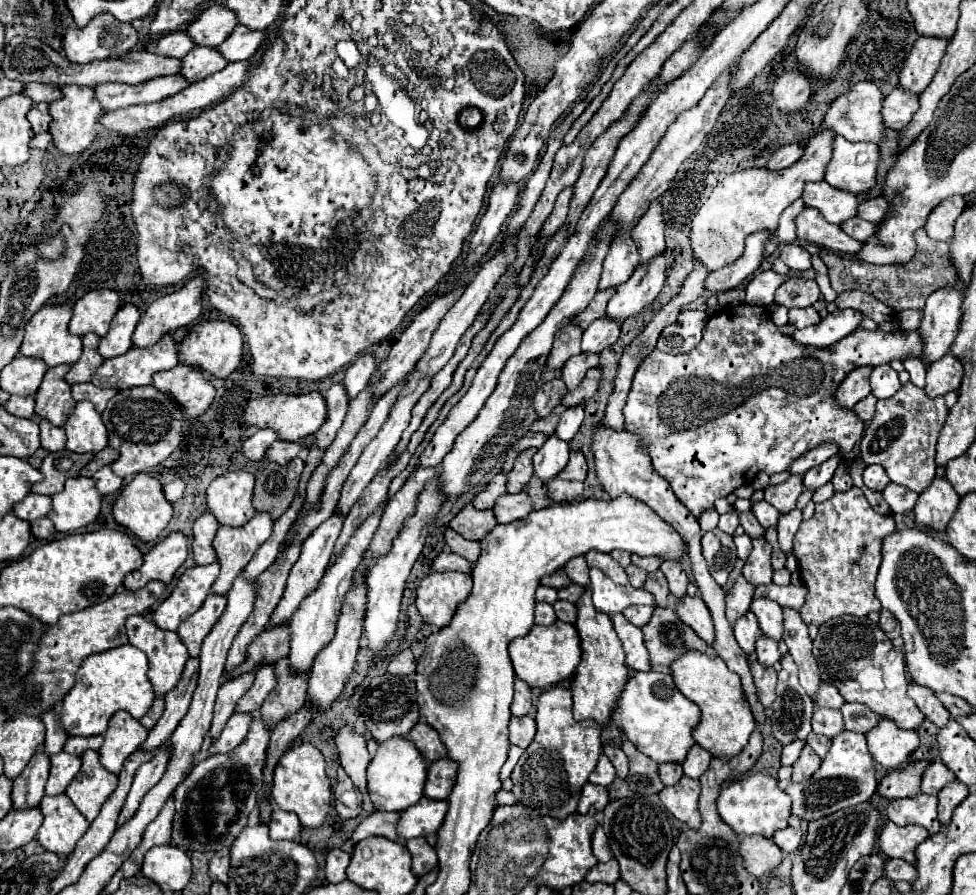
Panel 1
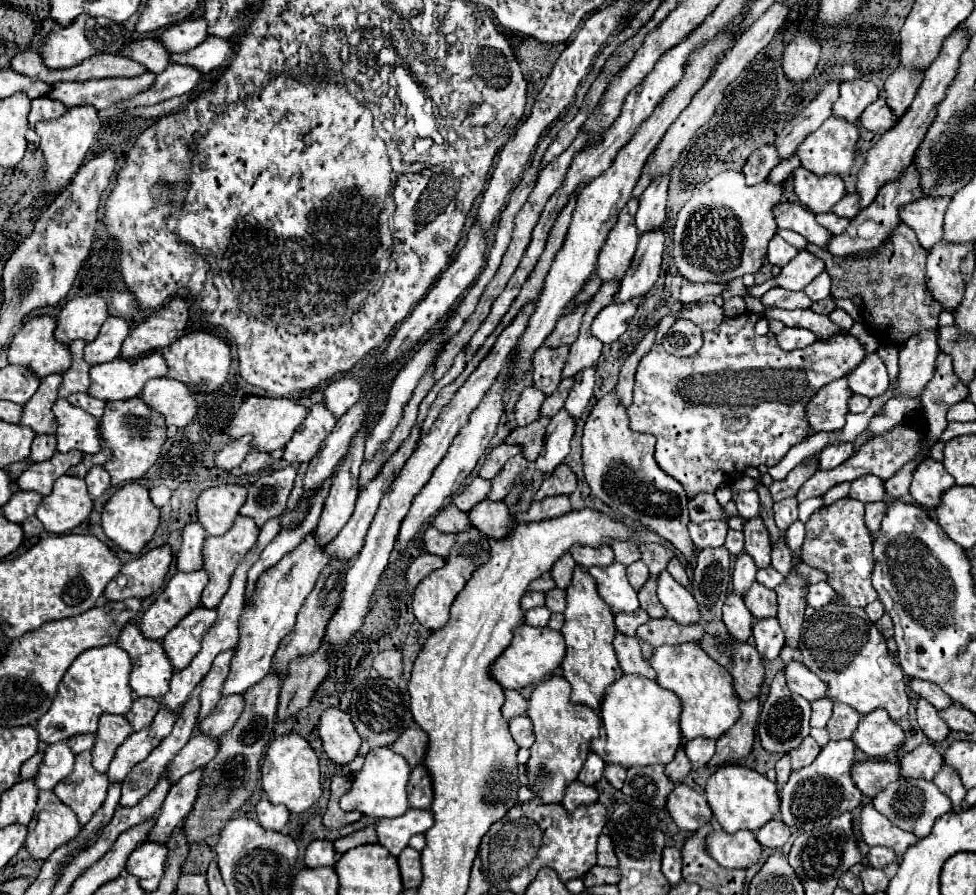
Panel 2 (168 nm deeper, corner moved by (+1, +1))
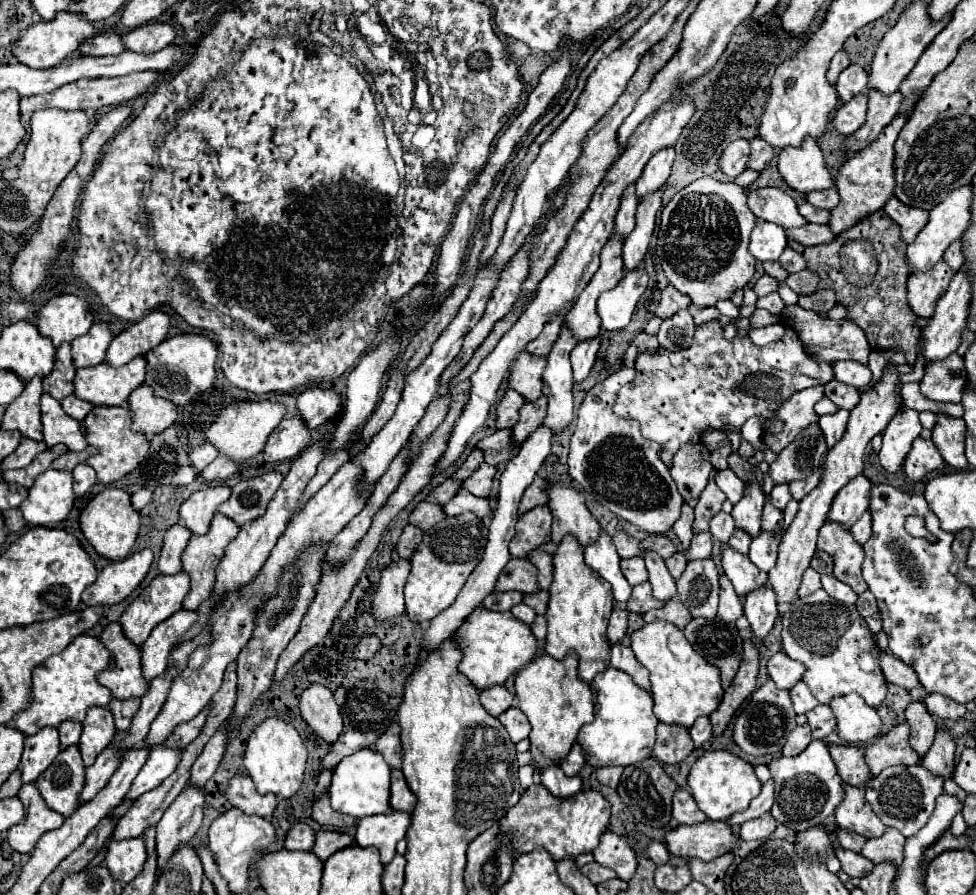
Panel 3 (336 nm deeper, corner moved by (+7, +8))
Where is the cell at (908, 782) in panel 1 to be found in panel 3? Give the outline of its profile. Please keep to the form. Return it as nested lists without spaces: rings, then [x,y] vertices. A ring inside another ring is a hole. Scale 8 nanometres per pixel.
[[[829,745],[829,753],[837,765],[837,771],[841,779],[847,785],[861,787],[871,779],[869,765],[865,763],[863,749],[861,747],[849,747],[849,745]]]

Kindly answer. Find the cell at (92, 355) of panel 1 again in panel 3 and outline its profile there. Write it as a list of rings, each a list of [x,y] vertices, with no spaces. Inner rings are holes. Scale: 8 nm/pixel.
[[[63,343],[57,349],[57,359],[53,371],[43,379],[43,389],[55,397],[63,399],[73,393],[73,377],[75,377],[75,365],[71,359],[71,343]]]

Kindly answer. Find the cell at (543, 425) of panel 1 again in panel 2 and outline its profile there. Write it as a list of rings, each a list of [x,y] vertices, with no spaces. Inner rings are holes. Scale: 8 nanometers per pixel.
[[[539,418],[539,420],[535,420],[533,424],[529,424],[525,428],[515,428],[505,438],[505,444],[521,446],[521,454],[529,462],[535,462],[535,458],[539,456],[539,452],[543,448],[543,436],[545,436],[547,424],[549,424],[549,418]]]

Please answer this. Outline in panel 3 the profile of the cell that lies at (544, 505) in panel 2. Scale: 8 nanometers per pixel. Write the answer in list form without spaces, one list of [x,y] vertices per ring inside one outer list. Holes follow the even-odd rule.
[[[539,505],[525,511],[515,527],[515,537],[509,543],[509,553],[513,557],[525,557],[529,551],[547,543],[551,537],[551,509],[549,505]]]

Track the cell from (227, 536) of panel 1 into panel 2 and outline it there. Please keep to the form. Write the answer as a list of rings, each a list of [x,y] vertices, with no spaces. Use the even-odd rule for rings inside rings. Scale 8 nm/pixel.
[[[237,516],[233,526],[223,536],[217,536],[217,538],[209,536],[205,540],[205,546],[203,546],[203,570],[209,576],[209,584],[205,586],[205,590],[201,594],[201,606],[217,608],[217,604],[221,602],[221,596],[225,596],[225,592],[229,590],[229,580],[231,580],[231,574],[235,572],[237,564],[243,560],[245,552],[249,552],[249,548],[257,542],[257,532],[259,532],[259,528],[253,524],[253,520],[249,520],[245,516]]]

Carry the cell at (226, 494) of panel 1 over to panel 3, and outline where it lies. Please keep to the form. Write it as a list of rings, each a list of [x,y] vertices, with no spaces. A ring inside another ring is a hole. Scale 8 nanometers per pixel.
[[[217,485],[209,489],[195,491],[179,509],[183,523],[197,535],[207,533],[211,517],[217,513],[217,507],[231,497],[231,489],[227,485]]]

